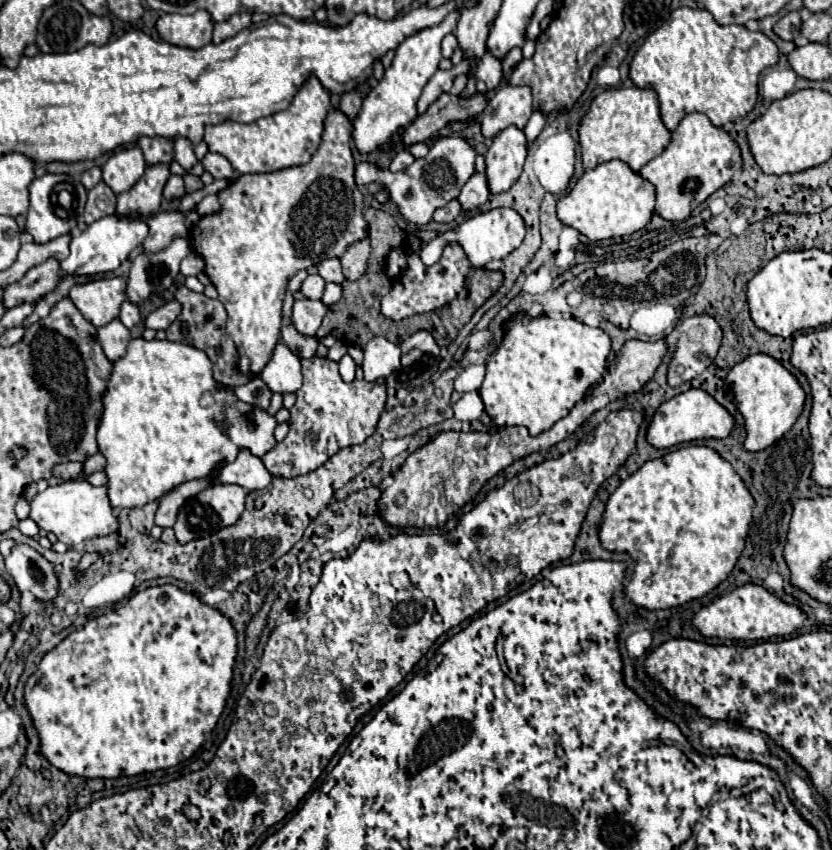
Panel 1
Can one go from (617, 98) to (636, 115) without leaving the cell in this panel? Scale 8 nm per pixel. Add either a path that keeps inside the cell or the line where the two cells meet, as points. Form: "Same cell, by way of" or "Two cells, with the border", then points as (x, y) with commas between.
Same cell, by way of (626, 108)

